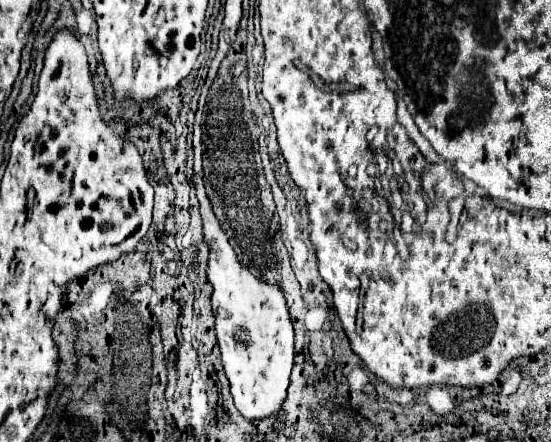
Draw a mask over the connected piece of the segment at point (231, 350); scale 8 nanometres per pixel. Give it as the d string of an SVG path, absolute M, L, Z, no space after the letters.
M197 162L193 176L195 194L201 204L203 216L203 234L209 244L209 268L207 278L213 286L213 312L215 312L215 330L221 348L221 358L225 366L225 374L231 382L231 394L235 398L237 410L247 418L269 418L279 416L283 410L283 402L287 398L289 374L293 368L293 324L287 312L287 304L283 292L275 284L267 284L253 276L237 258L237 252L229 244L221 222L211 210L211 202L207 200L203 186L203 172Z

